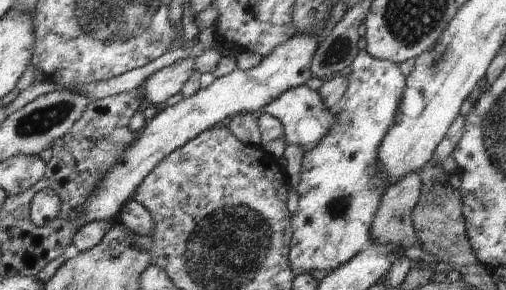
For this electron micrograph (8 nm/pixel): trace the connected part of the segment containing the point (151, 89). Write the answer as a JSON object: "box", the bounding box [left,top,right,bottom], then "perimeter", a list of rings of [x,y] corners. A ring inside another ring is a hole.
{"box":[143,55,195,106],"perimeter":[[[195,55],[166,66],[150,76],[143,86],[143,97],[146,105],[159,106],[169,98],[182,92],[185,83],[193,76]]]}

